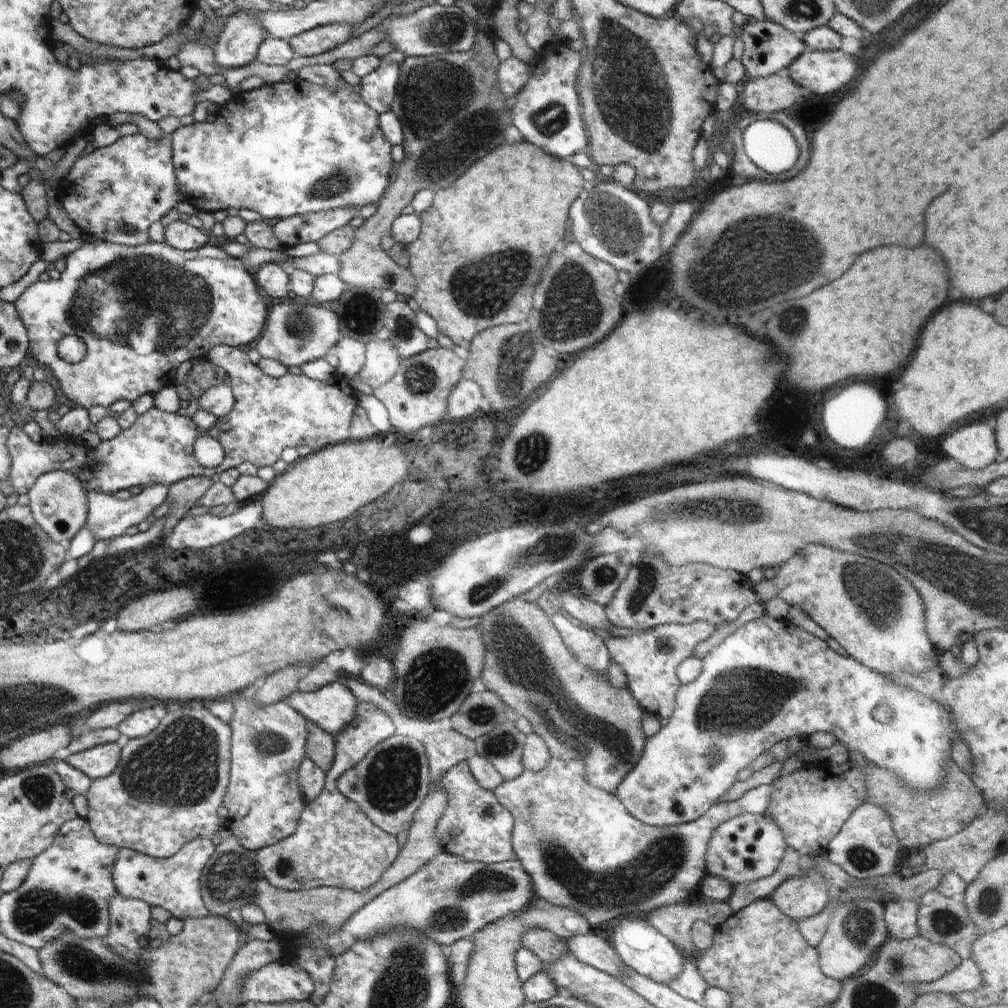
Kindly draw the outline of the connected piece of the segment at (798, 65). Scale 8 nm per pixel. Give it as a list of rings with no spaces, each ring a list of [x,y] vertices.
[[[806,48],[786,71],[798,86],[804,86],[816,94],[830,94],[844,88],[856,74],[856,64],[852,58],[854,56],[840,49],[815,51]]]

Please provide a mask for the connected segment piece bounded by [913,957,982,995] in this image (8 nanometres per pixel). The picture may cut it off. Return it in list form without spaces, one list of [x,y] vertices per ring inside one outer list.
[[[972,957],[964,959],[954,970],[942,978],[929,983],[916,983],[913,992],[916,995],[924,993],[943,992],[951,995],[975,991],[982,986],[979,968]]]

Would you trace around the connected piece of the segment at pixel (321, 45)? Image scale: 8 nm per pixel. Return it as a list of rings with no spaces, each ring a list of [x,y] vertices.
[[[351,23],[322,25],[293,36],[288,44],[293,48],[295,56],[322,54],[351,38],[352,27]]]

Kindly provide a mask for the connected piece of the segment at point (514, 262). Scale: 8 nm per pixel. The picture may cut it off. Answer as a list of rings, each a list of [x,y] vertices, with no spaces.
[[[526,142],[500,144],[496,150],[492,150],[484,158],[476,160],[476,164],[472,164],[472,168],[468,168],[468,172],[464,172],[464,176],[460,176],[460,180],[456,180],[452,186],[437,190],[433,203],[426,211],[418,214],[421,220],[420,236],[413,243],[406,246],[408,256],[410,256],[409,271],[414,275],[417,282],[411,302],[416,308],[427,312],[436,322],[439,332],[448,336],[455,346],[464,353],[468,352],[472,339],[480,331],[498,326],[498,324],[508,324],[508,322],[510,324],[518,324],[518,322],[524,322],[528,318],[528,312],[532,310],[532,294],[534,294],[534,288],[536,288],[536,284],[540,280],[540,274],[542,274],[544,266],[548,264],[550,254],[556,252],[556,248],[562,244],[562,240],[566,236],[568,208],[578,198],[582,188],[584,188],[584,178],[578,172],[578,168],[572,166],[570,162],[552,158],[552,156],[544,154],[540,148],[536,148],[532,144],[526,144]]]

